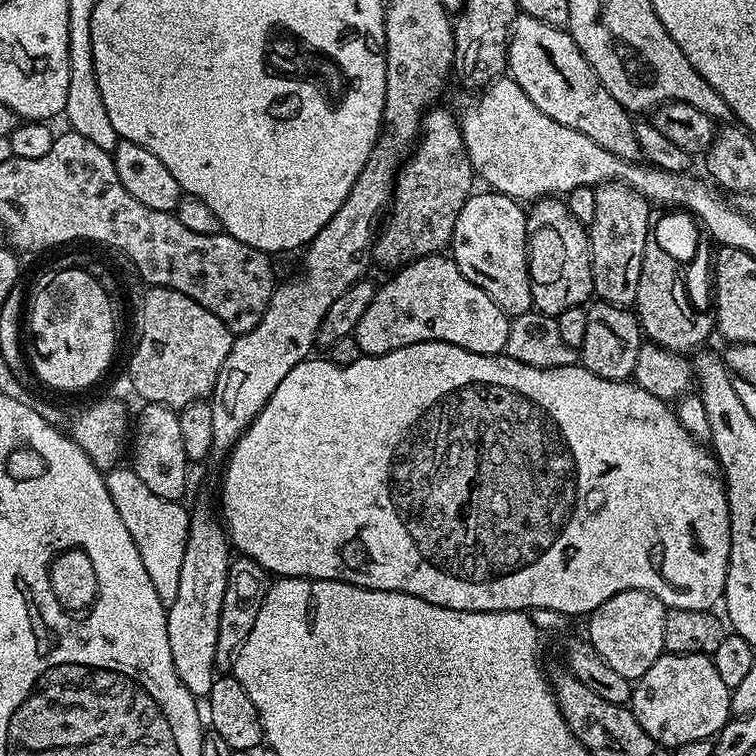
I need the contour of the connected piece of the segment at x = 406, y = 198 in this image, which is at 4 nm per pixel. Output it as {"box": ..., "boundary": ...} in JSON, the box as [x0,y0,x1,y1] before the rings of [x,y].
{"box":[372,106,474,270],"boundary":[[[433,106],[424,114],[414,154],[405,159],[396,173],[390,211],[372,245],[372,260],[387,270],[399,269],[423,256],[443,253],[451,245],[458,214],[474,191],[472,163],[457,113],[440,107]]]}

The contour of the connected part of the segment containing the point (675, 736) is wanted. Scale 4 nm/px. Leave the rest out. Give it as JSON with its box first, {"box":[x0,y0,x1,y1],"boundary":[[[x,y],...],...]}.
{"box":[630,652,732,750],"boundary":[[[670,652],[658,658],[632,689],[630,707],[642,730],[669,750],[686,742],[712,740],[732,716],[732,689],[722,682],[710,656]]]}

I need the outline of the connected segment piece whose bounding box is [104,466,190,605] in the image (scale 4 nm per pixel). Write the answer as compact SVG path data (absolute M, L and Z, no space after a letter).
M117 466L105 475L110 499L118 510L118 518L122 518L126 530L130 530L130 538L134 538L134 546L138 546L138 554L142 554L142 566L146 566L146 574L150 574L150 582L154 582L154 590L158 590L158 598L165 605L172 604L178 598L178 578L182 575L182 557L186 554L189 509L184 509L183 503L158 498L138 478L132 466L124 467Z

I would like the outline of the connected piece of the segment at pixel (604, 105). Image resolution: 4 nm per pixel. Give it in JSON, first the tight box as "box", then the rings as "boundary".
{"box":[507,15,641,162],"boundary":[[[517,15],[512,24],[512,35],[508,37],[507,71],[516,85],[554,122],[562,122],[562,126],[570,126],[570,130],[578,130],[578,134],[586,134],[602,150],[610,150],[623,160],[633,162],[641,159],[640,146],[636,137],[636,124],[633,117],[602,86],[598,74],[586,62],[582,50],[574,42],[571,34],[563,28],[546,26],[546,22],[538,22],[538,18]]]}

